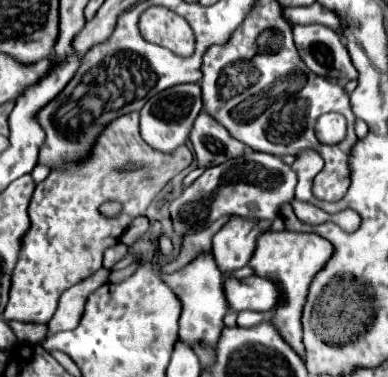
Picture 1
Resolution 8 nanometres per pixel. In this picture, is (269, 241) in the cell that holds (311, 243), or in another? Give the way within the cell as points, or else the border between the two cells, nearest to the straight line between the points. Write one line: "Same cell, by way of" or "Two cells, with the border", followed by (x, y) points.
Same cell, by way of (300, 238)

